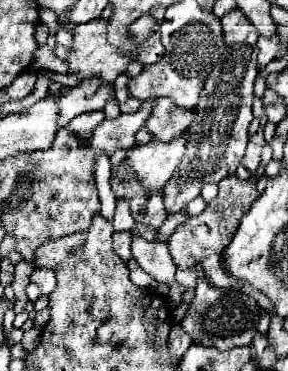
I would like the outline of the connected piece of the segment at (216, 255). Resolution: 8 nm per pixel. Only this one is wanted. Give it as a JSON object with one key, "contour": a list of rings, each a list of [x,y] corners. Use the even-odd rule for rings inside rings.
{"contour":[[[237,175],[223,177],[223,181],[219,181],[217,197],[211,203],[207,203],[207,207],[201,215],[187,217],[187,221],[181,223],[175,229],[175,233],[169,237],[167,245],[169,245],[169,253],[177,267],[191,269],[195,265],[203,265],[203,273],[205,273],[209,285],[219,287],[219,289],[231,289],[231,287],[239,289],[239,291],[247,293],[249,297],[253,297],[259,303],[259,307],[267,309],[267,307],[271,307],[271,301],[267,301],[267,297],[263,297],[263,293],[259,293],[257,289],[251,289],[251,285],[247,285],[247,281],[235,281],[235,277],[231,277],[227,273],[227,267],[223,265],[223,249],[227,249],[227,245],[231,243],[231,237],[237,231],[239,219],[249,211],[251,203],[257,197],[259,197],[259,191],[251,179],[239,179]]]}

